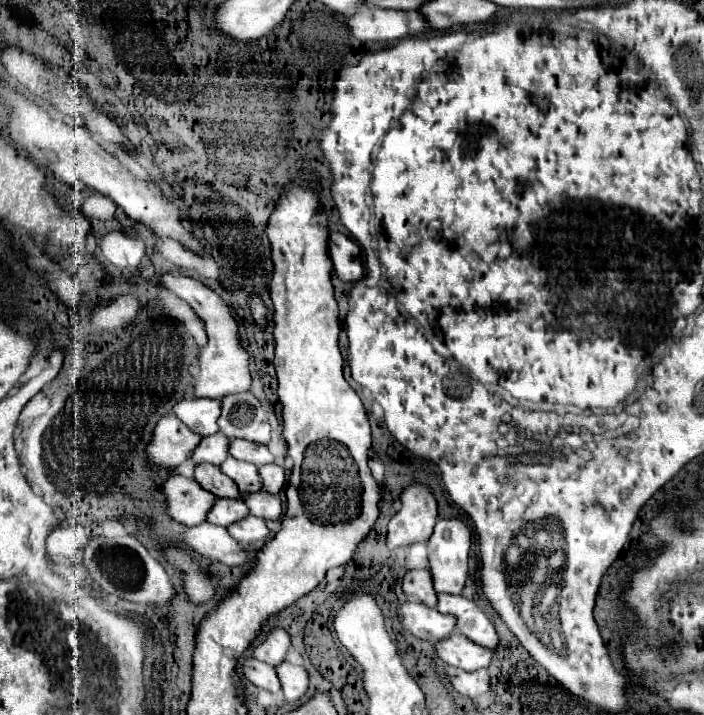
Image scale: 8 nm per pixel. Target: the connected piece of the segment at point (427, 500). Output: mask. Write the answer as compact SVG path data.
M410 486L402 494L402 510L390 520L386 546L390 550L428 542L438 518L434 496L424 486Z

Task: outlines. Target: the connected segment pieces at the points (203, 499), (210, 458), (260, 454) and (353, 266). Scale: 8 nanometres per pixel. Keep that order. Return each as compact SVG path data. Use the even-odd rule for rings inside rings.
M180 474L170 476L162 484L162 494L166 496L168 516L184 526L204 522L210 504L216 500L216 496L210 496L194 478L184 478Z
M220 432L214 436L206 436L200 440L200 444L194 448L194 452L190 454L190 462L192 466L198 464L214 464L220 466L222 460L226 460L226 436L222 436Z
M230 440L228 454L236 460L244 460L244 462L250 462L256 466L274 462L274 456L268 452L268 448L264 444L254 444L248 440Z
M330 232L328 256L332 260L334 274L342 282L358 282L364 276L364 266L360 262L360 248L348 236L340 232Z

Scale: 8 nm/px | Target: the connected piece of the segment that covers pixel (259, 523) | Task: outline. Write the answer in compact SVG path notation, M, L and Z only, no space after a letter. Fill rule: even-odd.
M246 516L244 520L238 520L226 528L234 540L240 544L252 544L252 542L264 542L270 536L270 530L262 518Z

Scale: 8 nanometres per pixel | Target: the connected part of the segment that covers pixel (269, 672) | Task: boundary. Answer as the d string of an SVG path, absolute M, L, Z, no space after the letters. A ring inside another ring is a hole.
M250 658L248 662L244 662L244 676L254 686L264 688L268 692L280 692L280 688L282 688L278 674L276 674L276 668L270 668L268 664L262 664L256 658Z

